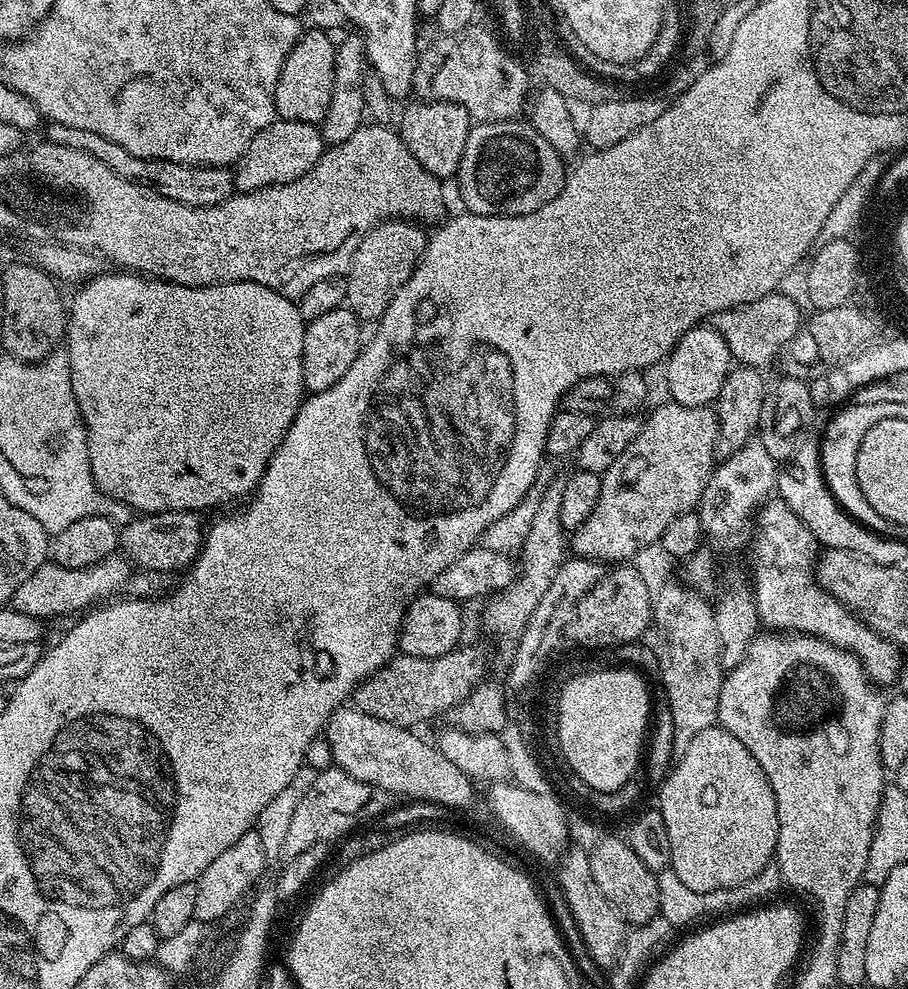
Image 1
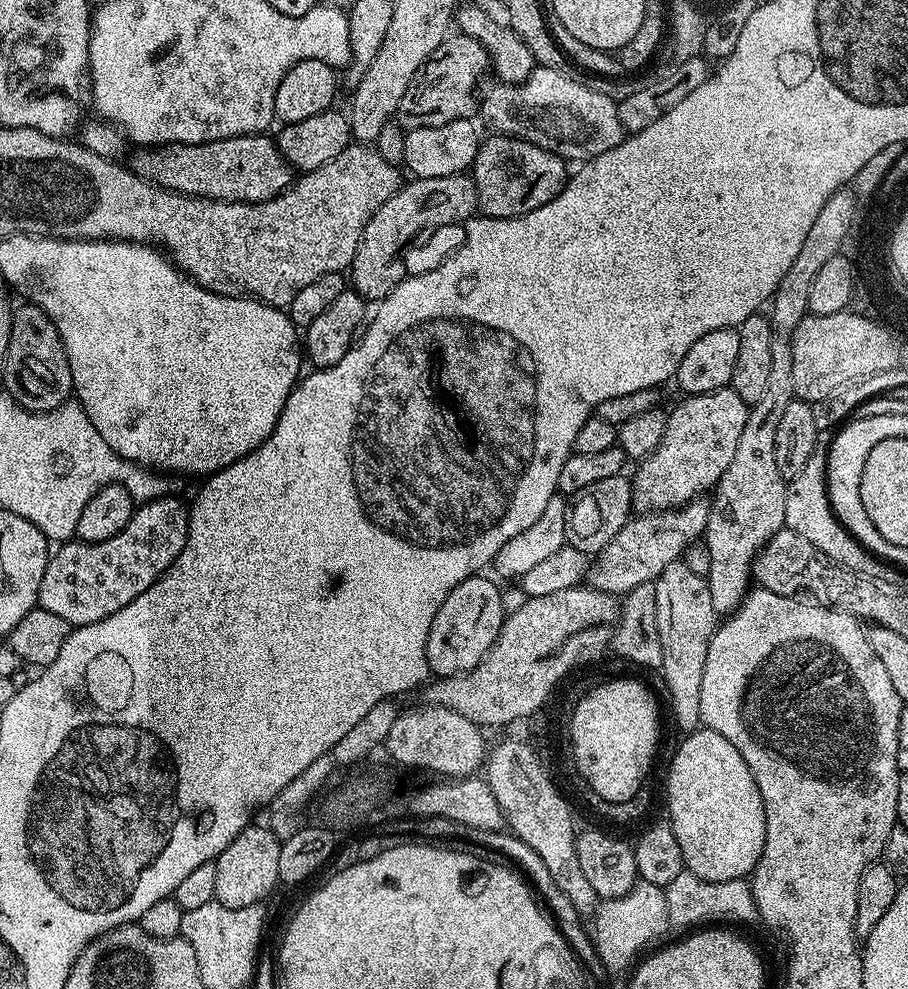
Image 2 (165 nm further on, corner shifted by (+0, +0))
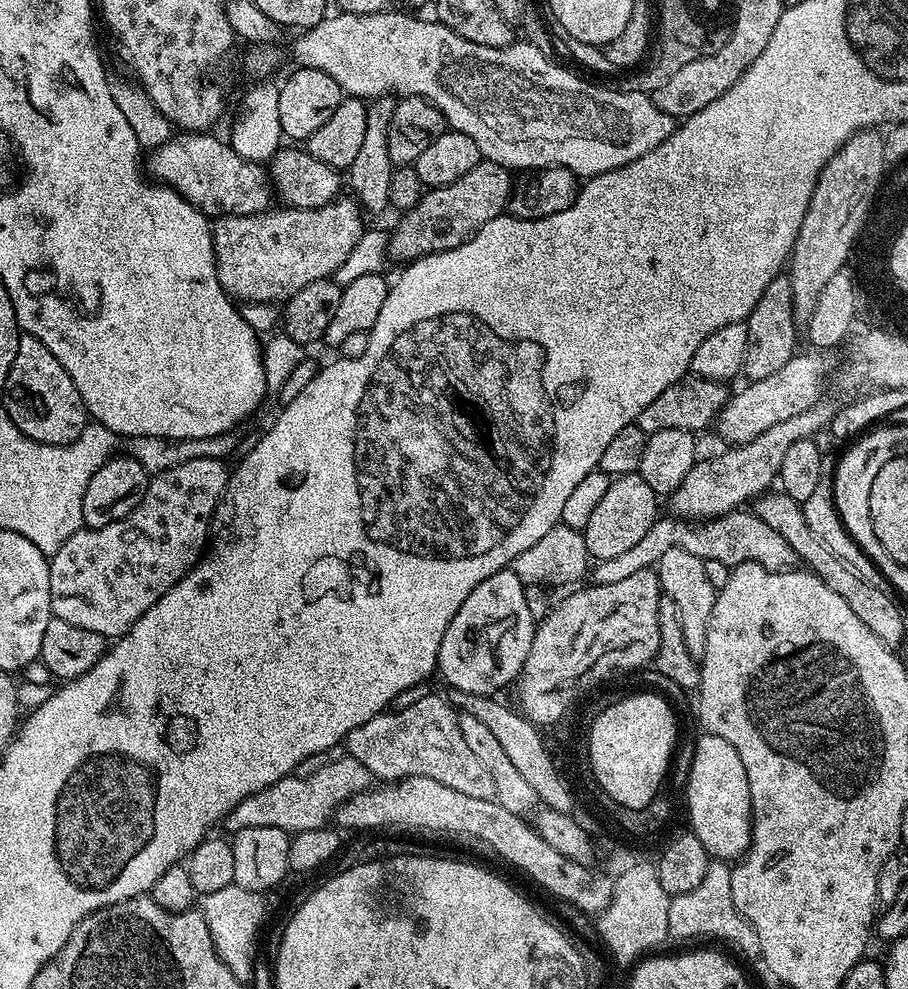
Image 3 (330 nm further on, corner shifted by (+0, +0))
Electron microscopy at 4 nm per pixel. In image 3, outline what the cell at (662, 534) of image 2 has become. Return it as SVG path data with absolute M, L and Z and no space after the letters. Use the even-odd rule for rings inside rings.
M821 400L810 410L770 426L769 430L748 443L727 447L723 449L724 452L706 460L699 459L690 473L686 474L679 490L669 496L671 513L688 522L703 522L724 516L745 505L742 503L746 500L755 499L773 485L779 475L783 455L794 442L813 439L820 430L825 431L831 425L835 409L835 403Z

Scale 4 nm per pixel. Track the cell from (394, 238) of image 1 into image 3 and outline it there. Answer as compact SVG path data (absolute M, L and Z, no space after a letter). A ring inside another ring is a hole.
M481 159L480 164L462 174L458 182L450 182L441 188L428 188L421 200L400 216L396 229L390 232L387 255L411 262L431 252L445 252L463 244L467 237L486 226L486 222L505 215L514 191L512 176L513 173L500 164Z

